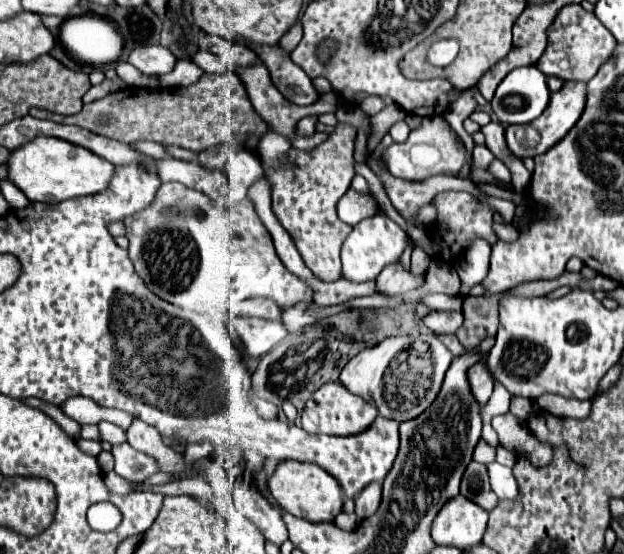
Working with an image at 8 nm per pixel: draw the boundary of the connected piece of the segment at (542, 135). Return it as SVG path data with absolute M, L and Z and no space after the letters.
M564 82L564 86L552 94L550 106L542 112L540 118L528 124L512 124L506 126L506 146L512 156L516 158L534 158L542 152L546 152L550 146L554 146L558 140L564 138L564 134L578 122L582 110L586 104L586 84L584 82Z

